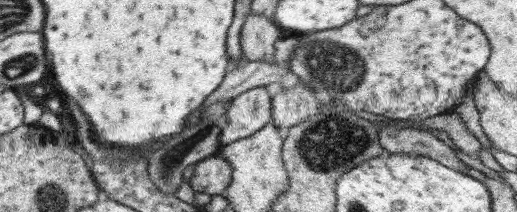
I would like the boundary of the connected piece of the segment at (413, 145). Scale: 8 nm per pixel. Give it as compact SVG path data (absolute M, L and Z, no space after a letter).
M385 126L380 133L380 143L385 152L411 153L429 156L439 160L439 163L450 168L476 174L473 168L466 165L457 157L457 153L437 139L433 133L419 128L401 128L399 126Z

